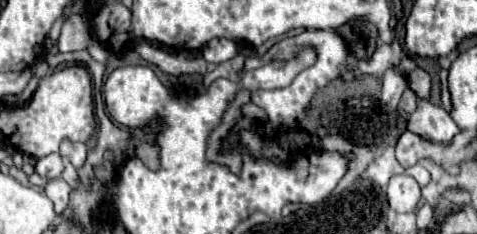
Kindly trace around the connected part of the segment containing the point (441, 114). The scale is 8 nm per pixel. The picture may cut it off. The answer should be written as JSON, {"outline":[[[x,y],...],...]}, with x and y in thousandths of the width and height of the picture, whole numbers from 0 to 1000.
{"outline":[[[899,432],[874,440],[866,517],[853,517],[853,551],[870,577],[895,577],[895,594],[920,620],[941,620],[950,603],[950,577],[966,560],[933,466]]]}

